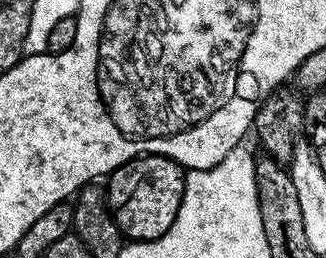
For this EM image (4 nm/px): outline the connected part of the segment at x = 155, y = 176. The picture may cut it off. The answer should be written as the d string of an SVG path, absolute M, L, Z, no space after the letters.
M146 154L128 160L110 173L105 184L107 205L116 226L128 241L156 240L173 226L183 201L184 179L185 169L177 161L168 156Z

